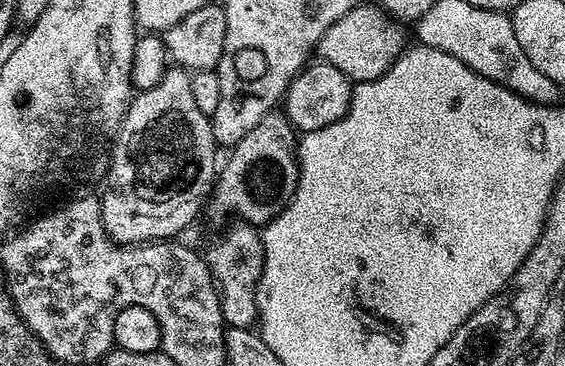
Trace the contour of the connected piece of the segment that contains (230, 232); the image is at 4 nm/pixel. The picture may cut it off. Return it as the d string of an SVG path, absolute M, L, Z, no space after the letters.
M234 220L234 225L229 225L213 241L209 250L204 250L203 256L217 284L219 303L223 311L226 326L231 329L248 329L257 321L257 280L263 275L263 259L265 248L261 242L261 233L258 226L249 224L248 221Z

